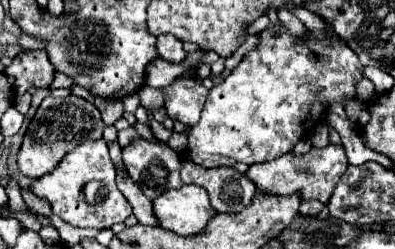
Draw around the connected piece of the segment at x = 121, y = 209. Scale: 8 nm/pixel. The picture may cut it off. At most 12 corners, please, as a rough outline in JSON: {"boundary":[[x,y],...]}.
{"boundary":[[103,139],[31,183],[75,227],[131,215]]}

